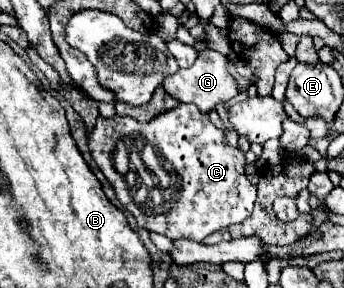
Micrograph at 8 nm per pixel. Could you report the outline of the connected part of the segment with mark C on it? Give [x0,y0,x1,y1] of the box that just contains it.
[89,104,257,242]

